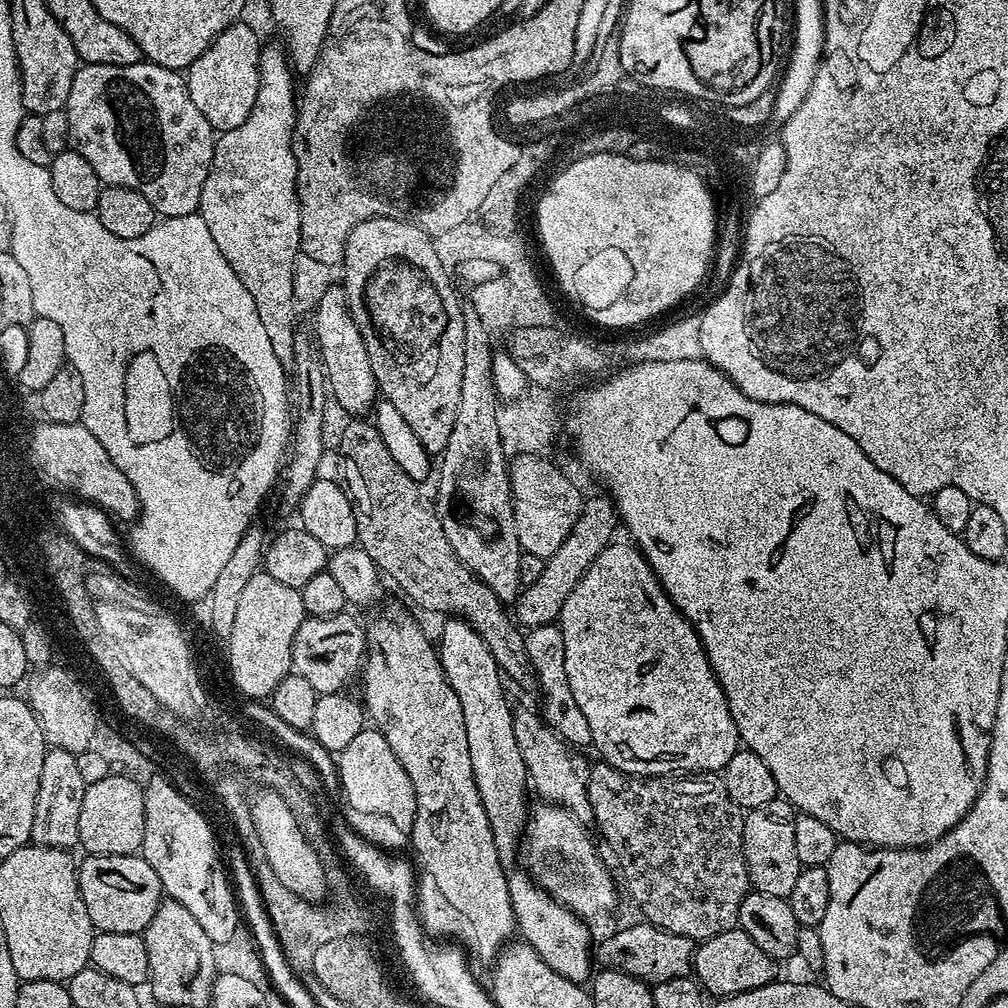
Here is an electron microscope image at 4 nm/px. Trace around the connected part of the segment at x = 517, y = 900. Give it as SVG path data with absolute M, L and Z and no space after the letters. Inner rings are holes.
M509 871L508 889L516 915L516 926L523 943L530 945L540 955L542 962L550 966L550 970L562 974L562 978L570 982L583 985L594 972L594 940L592 944L592 932L584 925L587 923L566 905L559 904L549 892L533 881L527 871Z

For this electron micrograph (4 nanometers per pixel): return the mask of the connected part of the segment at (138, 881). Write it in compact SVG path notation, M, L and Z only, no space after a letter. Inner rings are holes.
M91 854L85 855L79 861L78 871L76 877L78 878L78 886L82 894L82 902L86 902L86 914L90 914L90 922L96 932L113 932L114 934L134 934L135 932L143 933L146 926L150 926L150 918L154 918L154 910L158 910L162 899L162 889L160 886L160 879L158 874L154 874L154 866L150 866L150 862L146 862L143 855L137 854L135 856L93 856Z

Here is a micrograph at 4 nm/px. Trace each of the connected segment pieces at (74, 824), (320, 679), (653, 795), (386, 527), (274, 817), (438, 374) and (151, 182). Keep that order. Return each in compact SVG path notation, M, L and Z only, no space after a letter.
M49 747L44 753L42 778L38 778L38 798L34 802L34 826L31 843L41 848L72 850L79 845L78 813L82 810L82 794L86 787L77 753Z
M348 612L326 618L305 617L291 646L292 667L295 675L306 679L317 695L343 691L363 667L367 652L367 635Z
M596 762L588 768L588 805L592 818L596 818L596 824L604 835L610 851L616 855L620 863L620 872L624 875L624 884L632 895L634 903L640 907L640 912L647 923L653 924L655 928L666 930L670 934L682 934L686 938L697 942L709 940L718 934L726 934L726 930L737 927L740 923L740 907L742 898L750 890L748 882L748 867L744 857L744 843L742 842L742 830L744 829L745 809L738 807L730 798L723 779L716 774L696 774L689 778L684 774L673 774L671 776L631 776L614 766L603 762Z
M352 418L347 422L349 424L340 432L339 479L344 491L348 493L348 500L352 503L359 548L366 550L366 554L370 554L381 573L387 579L389 576L418 607L425 608L428 612L445 612L443 615L448 618L465 620L482 638L482 642L486 642L490 654L500 665L501 673L509 681L512 679L518 687L535 693L538 685L526 650L525 633L518 627L509 609L508 612L504 609L507 608L505 601L500 600L494 590L486 586L486 582L479 580L461 562L458 554L454 554L450 542L446 542L446 530L442 530L442 522L436 513L433 497L429 493L427 496L420 489L423 487L414 478L410 478L410 474L406 474L406 470L402 470L398 462L394 462L390 450L386 450L386 442L382 442L378 434L375 423L364 418Z
M264 790L260 794L261 796L250 804L253 826L260 849L269 860L271 869L277 874L277 880L302 900L323 901L326 895L320 855L305 838L297 813L290 807L289 801L282 799L278 793Z
M379 216L364 220L358 226L354 226L352 233L347 236L342 261L342 269L344 268L342 287L348 298L350 314L354 322L358 322L358 330L362 330L362 342L366 342L366 354L370 354L370 366L374 370L379 395L390 401L394 410L402 414L402 418L406 418L406 426L414 430L418 442L422 442L422 446L430 454L443 453L446 442L450 442L450 430L454 430L454 414L458 414L458 397L462 395L462 358L464 357L464 308L459 298L456 297L455 290L452 289L453 277L448 277L448 272L444 269L444 260L440 257L435 242L437 241L424 229L411 224L408 220Z
M141 62L134 66L84 64L76 69L74 86L70 86L70 98L66 109L67 116L68 128L72 131L73 142L76 143L73 144L75 151L80 152L82 158L86 158L86 162L90 162L90 166L94 166L94 174L98 174L101 185L113 184L130 190L138 190L138 194L142 194L142 198L146 198L146 202L150 202L150 206L154 206L154 210L164 218L191 216L199 209L202 198L202 182L206 182L206 174L210 174L217 137L214 135L214 129L210 126L210 122L206 122L206 118L202 118L202 110L198 110L198 106L194 106L194 101L188 93L185 77L177 69L163 68L151 62Z

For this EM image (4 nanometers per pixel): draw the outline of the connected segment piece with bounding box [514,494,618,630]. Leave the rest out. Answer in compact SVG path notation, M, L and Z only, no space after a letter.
M607 495L588 496L584 502L584 508L580 511L578 522L574 524L574 530L566 536L566 542L553 556L547 557L544 562L544 569L538 578L538 582L527 585L521 591L515 601L514 616L525 629L531 630L543 624L554 624L560 619L562 606L566 606L566 598L570 598L570 590L578 586L582 574L594 562L602 550L606 550L608 544L613 543L618 528L618 513L616 505L612 503Z

